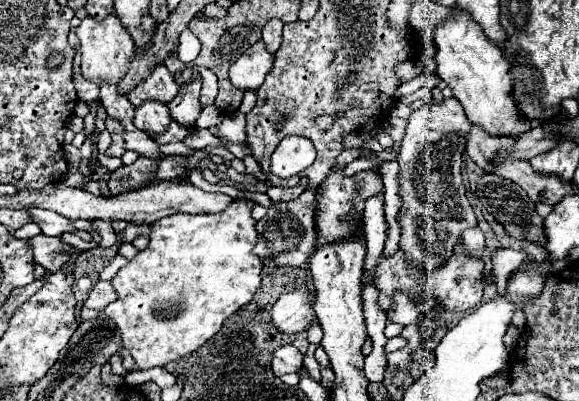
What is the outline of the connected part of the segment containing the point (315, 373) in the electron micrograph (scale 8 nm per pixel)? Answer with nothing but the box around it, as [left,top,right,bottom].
[303,344,322,381]

